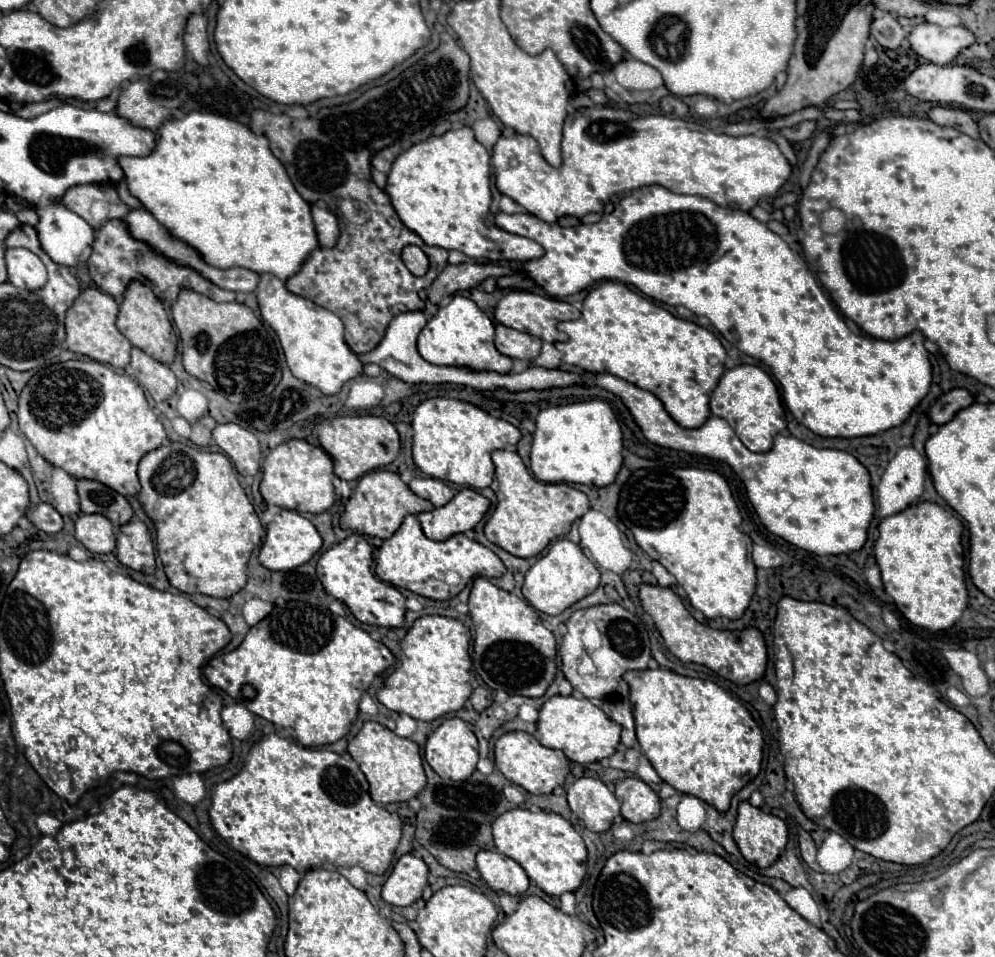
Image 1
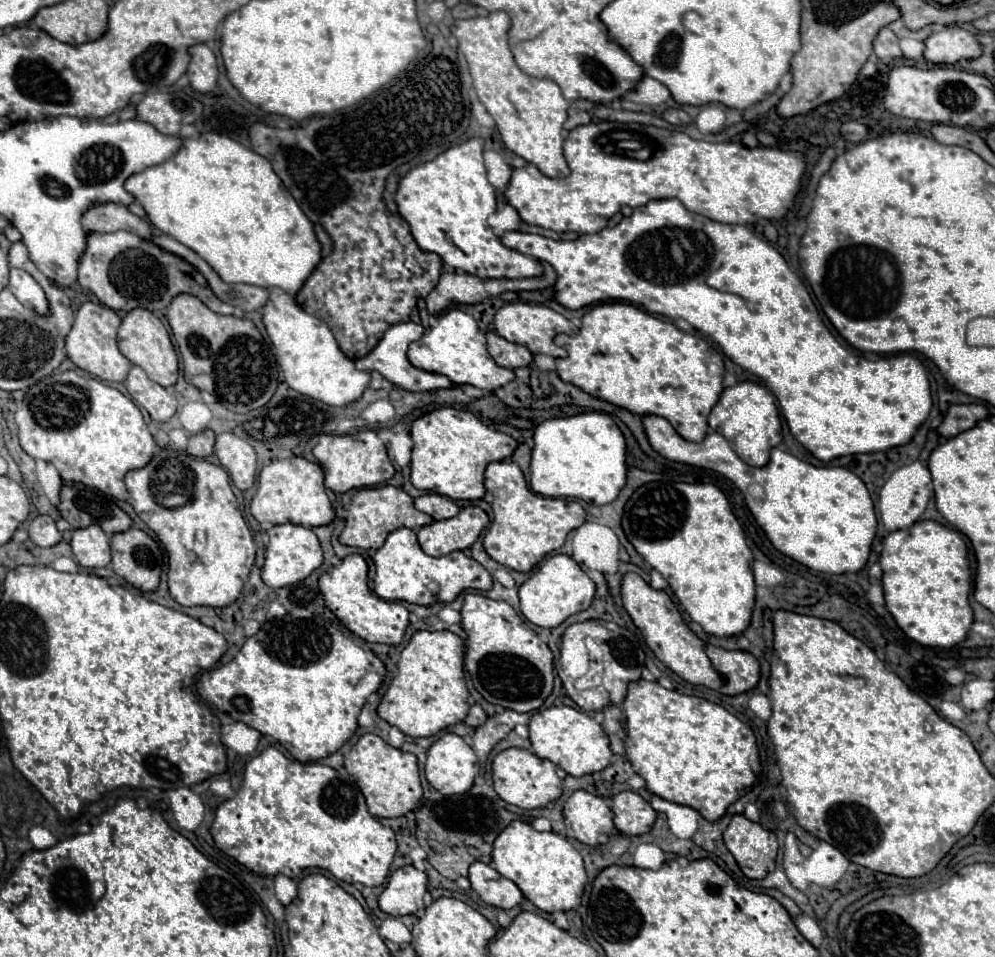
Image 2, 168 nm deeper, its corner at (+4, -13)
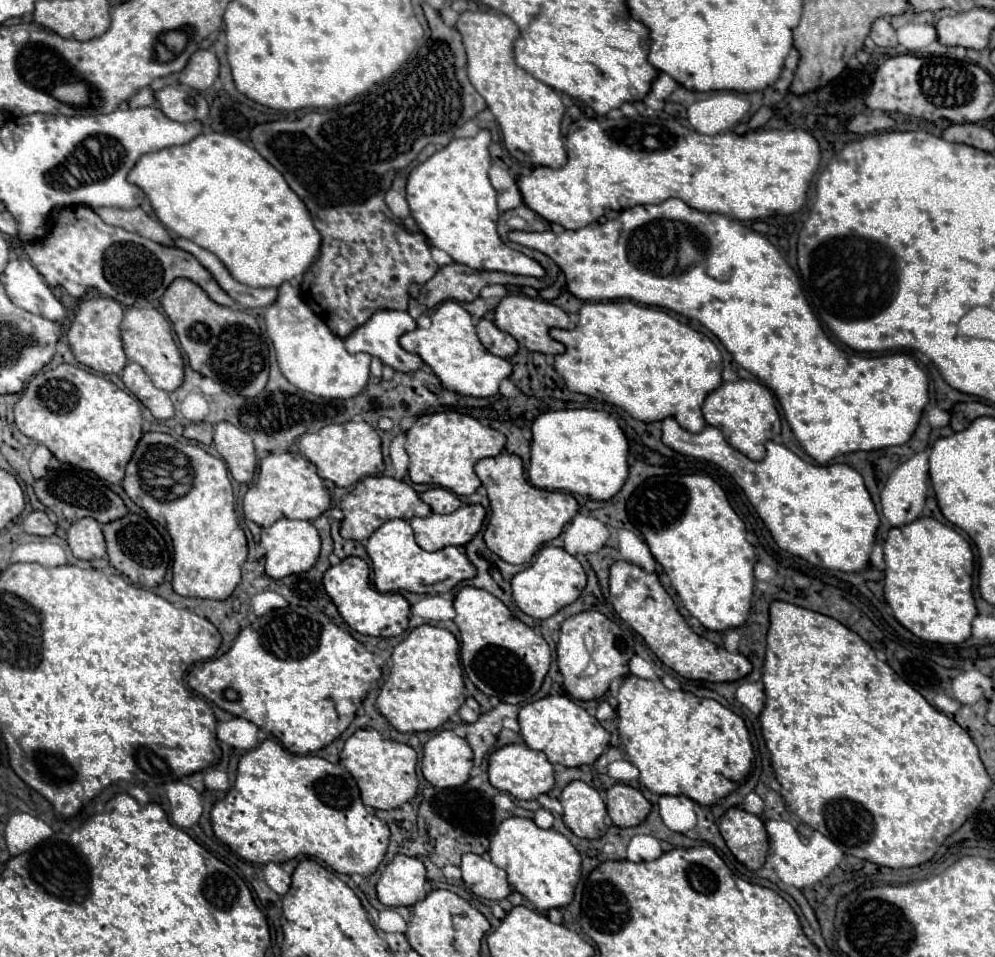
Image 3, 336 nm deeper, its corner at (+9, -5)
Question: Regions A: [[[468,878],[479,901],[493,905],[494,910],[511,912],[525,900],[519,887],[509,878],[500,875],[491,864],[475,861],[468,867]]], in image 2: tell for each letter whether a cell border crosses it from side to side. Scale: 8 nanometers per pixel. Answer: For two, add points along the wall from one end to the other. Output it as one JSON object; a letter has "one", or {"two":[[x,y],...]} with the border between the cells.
{"A":"one"}

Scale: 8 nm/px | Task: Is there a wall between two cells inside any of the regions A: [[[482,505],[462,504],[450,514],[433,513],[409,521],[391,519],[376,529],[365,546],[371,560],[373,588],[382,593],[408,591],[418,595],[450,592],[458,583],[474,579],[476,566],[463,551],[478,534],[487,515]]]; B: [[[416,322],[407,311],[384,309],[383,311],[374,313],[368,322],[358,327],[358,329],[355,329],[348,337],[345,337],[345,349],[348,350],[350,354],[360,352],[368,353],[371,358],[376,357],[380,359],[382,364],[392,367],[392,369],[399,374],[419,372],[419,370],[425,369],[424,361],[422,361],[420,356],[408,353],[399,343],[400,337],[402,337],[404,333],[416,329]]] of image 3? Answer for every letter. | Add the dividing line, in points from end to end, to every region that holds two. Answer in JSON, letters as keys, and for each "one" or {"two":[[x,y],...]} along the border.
{"A":{"two":[[409,521],[415,542],[425,550],[435,551],[446,545],[458,546],[462,549]]},"B":"one"}

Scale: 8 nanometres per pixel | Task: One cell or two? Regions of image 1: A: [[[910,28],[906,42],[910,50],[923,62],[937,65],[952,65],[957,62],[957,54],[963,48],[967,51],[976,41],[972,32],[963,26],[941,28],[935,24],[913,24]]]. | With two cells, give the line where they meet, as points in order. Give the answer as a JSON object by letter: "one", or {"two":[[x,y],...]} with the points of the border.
{"A":"one"}

